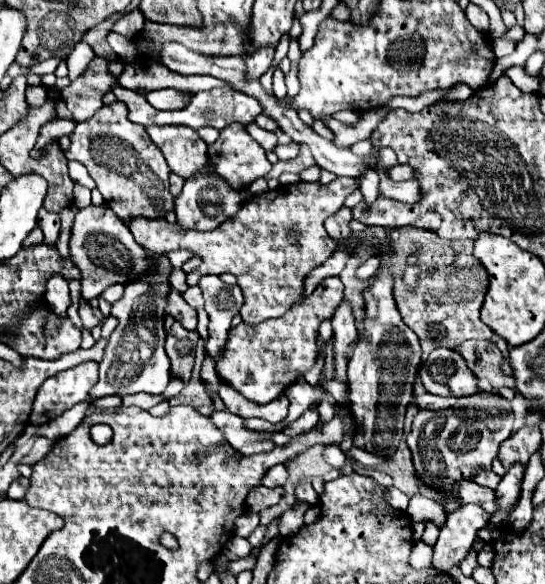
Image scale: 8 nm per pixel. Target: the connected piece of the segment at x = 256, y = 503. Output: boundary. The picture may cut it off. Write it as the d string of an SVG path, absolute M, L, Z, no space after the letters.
M259 485L257 489L251 489L251 491L249 491L247 507L249 507L251 511L257 511L257 513L259 513L259 511L263 511L263 509L279 503L281 497L283 497L283 487L273 487L273 489L269 489L269 487Z

